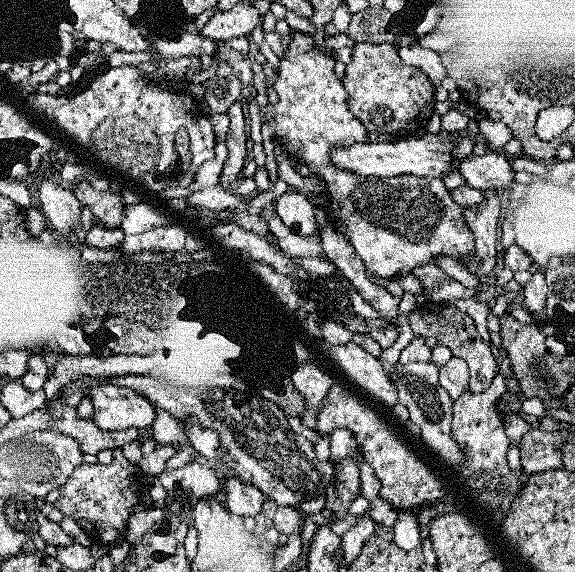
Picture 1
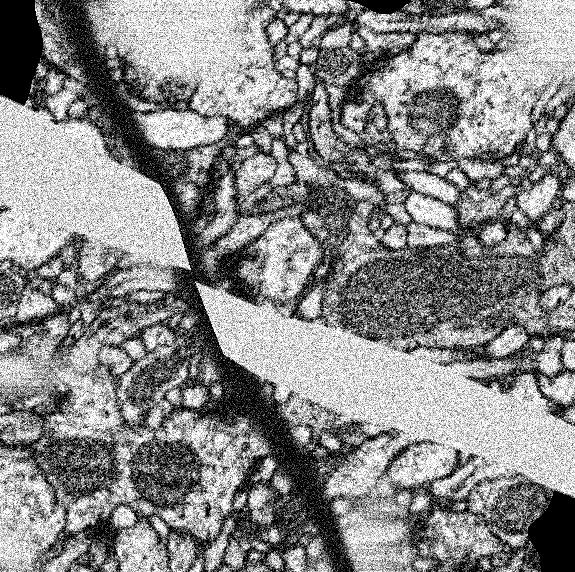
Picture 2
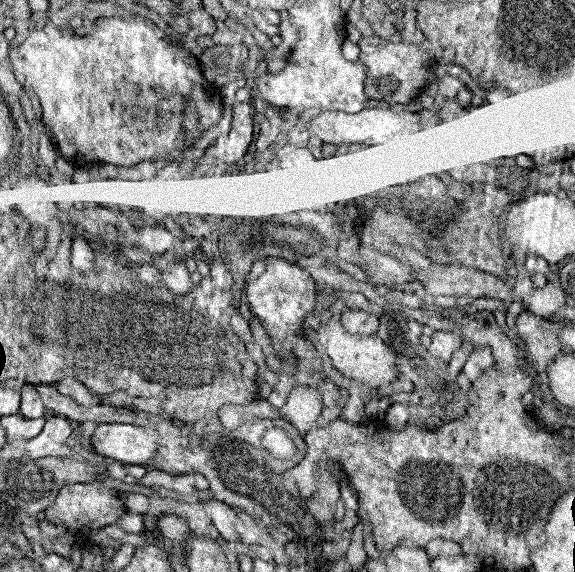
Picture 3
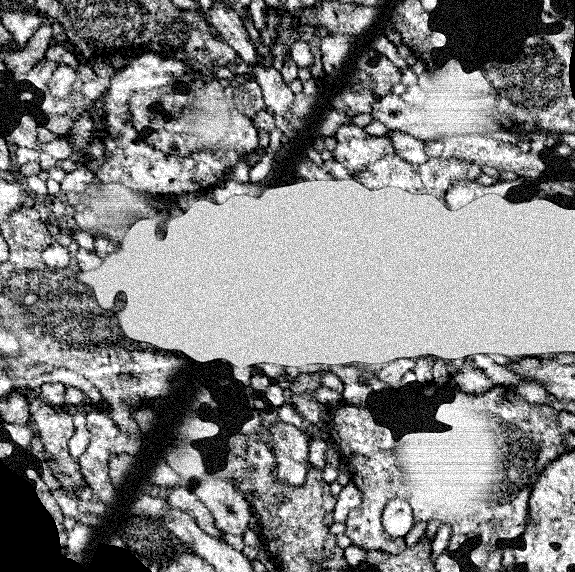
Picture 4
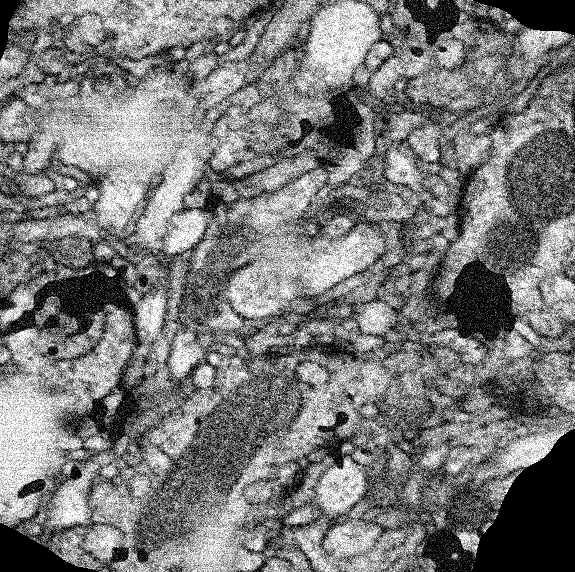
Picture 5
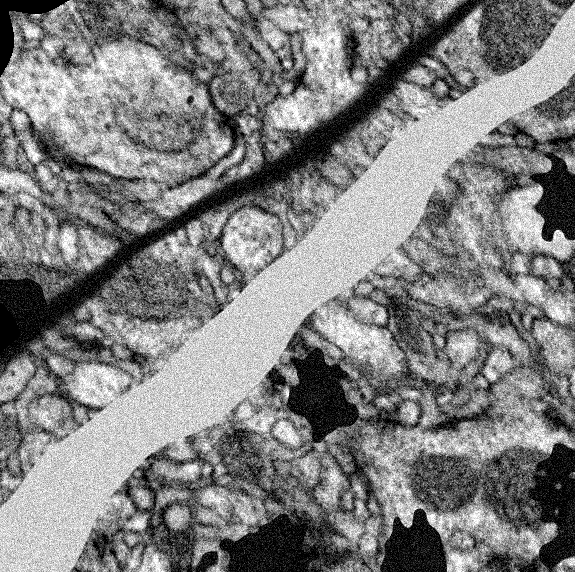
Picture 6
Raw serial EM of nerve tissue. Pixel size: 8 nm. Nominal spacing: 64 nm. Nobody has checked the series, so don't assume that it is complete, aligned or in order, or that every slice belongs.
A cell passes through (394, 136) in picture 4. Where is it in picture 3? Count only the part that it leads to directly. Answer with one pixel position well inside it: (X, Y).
(458, 191)

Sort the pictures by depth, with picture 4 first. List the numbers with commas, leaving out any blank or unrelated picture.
4, 5, 6, 3, 2, 1

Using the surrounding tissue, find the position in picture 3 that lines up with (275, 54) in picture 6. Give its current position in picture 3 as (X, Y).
(265, 31)

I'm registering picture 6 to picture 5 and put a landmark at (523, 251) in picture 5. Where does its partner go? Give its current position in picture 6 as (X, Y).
(444, 496)

